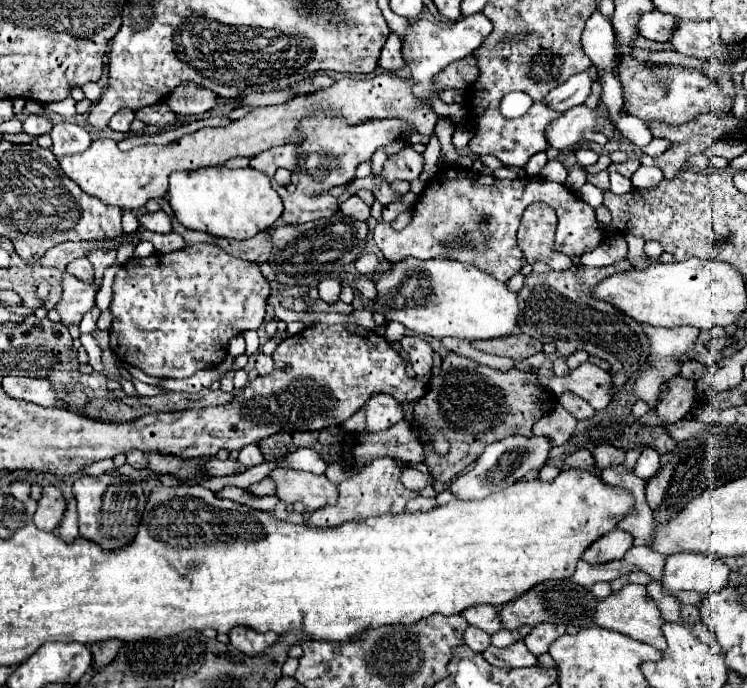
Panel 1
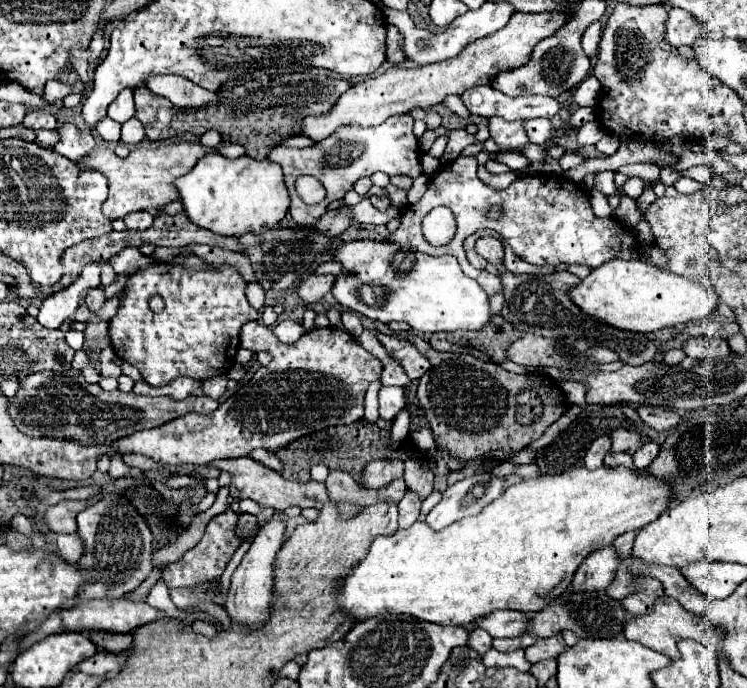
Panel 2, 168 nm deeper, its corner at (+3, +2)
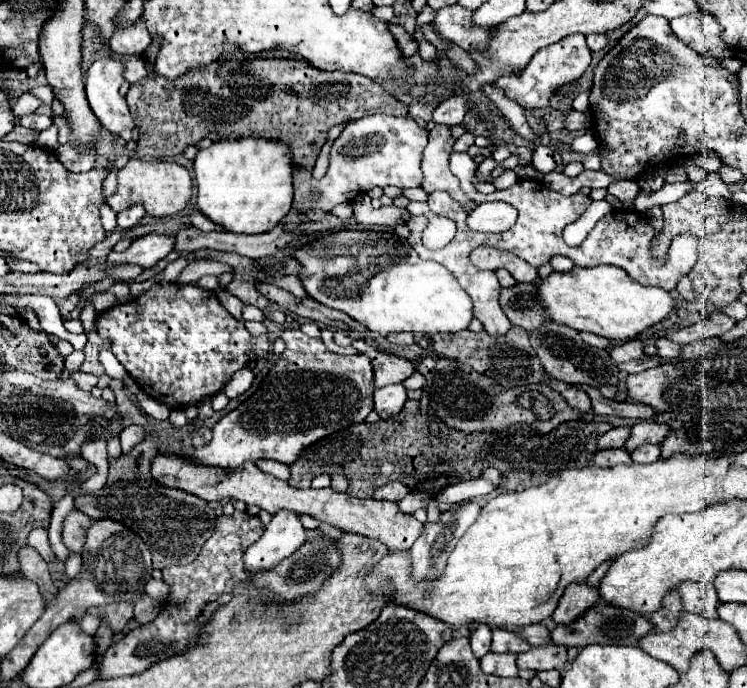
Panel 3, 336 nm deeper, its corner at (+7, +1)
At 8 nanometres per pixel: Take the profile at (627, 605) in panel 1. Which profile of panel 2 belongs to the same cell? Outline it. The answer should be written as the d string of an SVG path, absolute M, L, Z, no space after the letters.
M661 596L661 598L657 600L657 606L655 606L653 614L645 614L643 618L637 616L635 620L625 622L623 634L625 634L627 640L639 642L639 644L643 644L643 646L647 646L647 648L651 648L651 650L655 650L655 652L659 652L659 654L663 654L663 656L667 656L667 658L671 658L671 660L681 658L681 654L679 654L679 650L677 650L677 646L675 646L677 640L681 640L681 638L693 638L693 640L697 640L697 642L701 642L701 644L705 644L705 646L709 646L709 644L717 646L717 644L725 638L725 636L721 636L723 630L717 628L717 624L713 624L707 616L691 614L691 612L687 612L677 600L671 600L671 598L667 600L665 596Z

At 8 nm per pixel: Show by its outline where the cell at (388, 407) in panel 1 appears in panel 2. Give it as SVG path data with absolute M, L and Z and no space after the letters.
M383 386L379 392L379 414L383 420L393 420L397 416L397 412L407 404L405 400L405 390L403 388L395 388L395 386Z

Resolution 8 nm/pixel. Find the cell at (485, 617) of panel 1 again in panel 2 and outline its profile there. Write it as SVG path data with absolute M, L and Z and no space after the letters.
M497 610L491 616L485 616L477 622L477 626L485 628L493 638L517 638L527 632L529 614L525 612L511 612L511 610Z

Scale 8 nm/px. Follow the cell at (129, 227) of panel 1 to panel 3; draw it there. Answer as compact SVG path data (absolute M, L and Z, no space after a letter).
M103 205L103 207L101 207L101 219L103 219L103 227L105 227L105 231L107 231L107 233L113 233L113 231L117 229L115 215L113 215L113 211L109 211L109 207L107 207L107 205Z

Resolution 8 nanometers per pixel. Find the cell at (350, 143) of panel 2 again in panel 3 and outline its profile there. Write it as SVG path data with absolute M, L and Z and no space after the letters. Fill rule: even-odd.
M371 115L345 123L345 129L331 145L329 167L321 179L313 179L307 167L293 167L293 207L299 213L309 209L331 211L339 203L353 201L359 193L367 193L373 187L397 185L397 187L419 187L423 181L419 163L421 153L427 145L427 129L421 129L411 117L391 117L391 115ZM317 189L321 197L309 201L307 193Z

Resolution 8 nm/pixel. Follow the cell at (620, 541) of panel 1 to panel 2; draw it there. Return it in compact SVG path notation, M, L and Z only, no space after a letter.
M609 546L605 550L597 550L597 552L589 554L583 560L583 564L577 568L571 586L575 592L605 590L609 586L609 582L613 582L617 566L619 566L619 558L617 558L613 546Z

